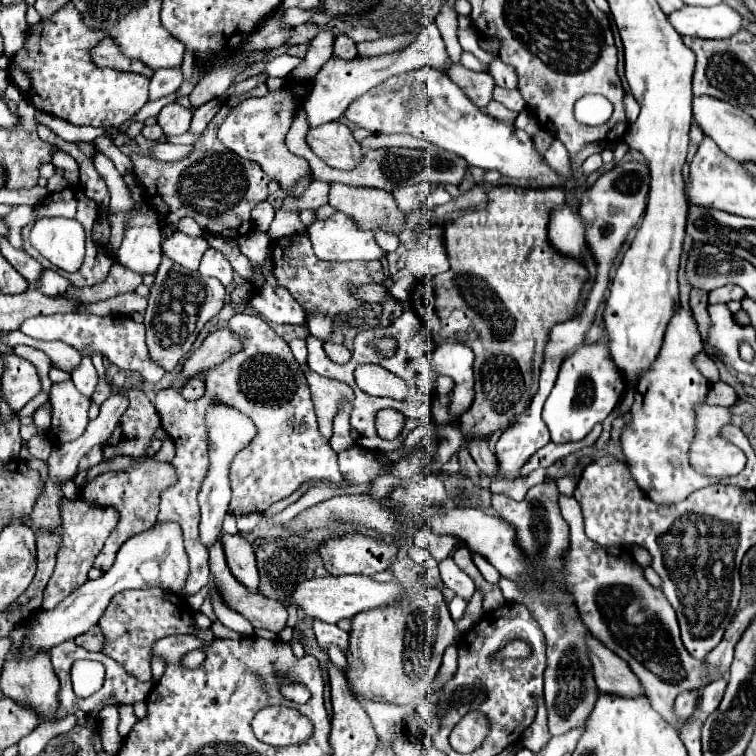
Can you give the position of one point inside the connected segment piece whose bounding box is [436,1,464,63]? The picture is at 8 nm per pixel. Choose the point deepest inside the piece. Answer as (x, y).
(447, 20)

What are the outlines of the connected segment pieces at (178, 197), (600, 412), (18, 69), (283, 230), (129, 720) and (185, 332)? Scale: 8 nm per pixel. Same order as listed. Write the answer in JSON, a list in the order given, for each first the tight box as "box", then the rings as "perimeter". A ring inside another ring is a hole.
[{"box":[130,99,270,239],"perimeter":[[[228,99],[222,103],[216,117],[208,123],[206,131],[194,143],[194,151],[190,157],[174,163],[164,163],[144,155],[140,151],[132,151],[130,159],[134,163],[134,175],[142,181],[146,191],[146,201],[154,211],[158,211],[158,223],[162,229],[178,231],[178,223],[182,217],[192,217],[204,231],[208,233],[226,233],[226,239],[244,237],[250,229],[250,211],[256,203],[268,197],[270,177],[262,171],[262,167],[250,159],[242,159],[224,145],[220,145],[216,131],[230,113],[230,109],[238,103],[238,99]],[[160,201],[166,207],[166,215],[160,215]]]},{"box":[544,337,624,443],"perimeter":[[[606,337],[598,345],[580,347],[574,355],[564,359],[550,399],[544,405],[544,421],[550,429],[552,441],[568,443],[584,439],[596,423],[602,423],[610,415],[614,405],[622,399],[624,389],[624,377],[610,357]]]},{"box":[10,3,150,129],"perimeter":[[[68,3],[48,23],[40,21],[36,27],[28,29],[24,47],[10,61],[10,79],[36,109],[72,125],[104,129],[120,127],[148,101],[150,79],[136,73],[96,67],[88,49],[92,49],[100,39],[104,39],[104,33],[86,27],[76,7]]]},{"box":[268,211,306,239],"perimeter":[[[276,211],[276,217],[268,229],[268,235],[272,239],[278,239],[278,237],[290,237],[298,231],[304,231],[306,227],[300,223],[300,217],[298,213],[284,213],[284,211]]]},{"box":[118,705,138,731],"perimeter":[[[130,705],[120,707],[120,723],[118,723],[118,731],[130,731],[132,725],[134,725],[136,721],[138,721],[138,719],[136,719],[136,715],[134,715],[134,711],[132,711]]]},{"box":[146,259,224,371],"perimeter":[[[162,259],[156,281],[150,287],[148,309],[146,309],[146,343],[148,355],[154,363],[160,363],[164,371],[174,371],[178,361],[192,349],[200,329],[208,323],[224,305],[224,287],[216,277],[206,277],[200,271],[188,271],[170,259]]]}]

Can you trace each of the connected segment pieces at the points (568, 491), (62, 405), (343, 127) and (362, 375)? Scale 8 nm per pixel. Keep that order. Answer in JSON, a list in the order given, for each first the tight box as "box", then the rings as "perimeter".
[{"box":[556,475,576,497],"perimeter":[[[566,475],[566,477],[558,479],[556,485],[558,485],[558,491],[560,491],[562,495],[568,495],[568,497],[574,495],[574,487],[576,487],[576,483],[574,483],[574,475]]]},{"box":[50,379,90,443],"perimeter":[[[72,379],[52,383],[50,403],[54,409],[52,427],[56,429],[56,441],[66,443],[80,437],[88,423],[90,401],[76,391]]]},{"box":[306,121,362,169],"perimeter":[[[342,121],[312,127],[306,135],[306,143],[324,163],[336,169],[352,169],[362,157],[360,145],[352,137],[350,127]]]},{"box":[354,363,410,401],"perimeter":[[[364,363],[364,365],[356,367],[354,377],[356,377],[356,385],[370,395],[392,397],[392,399],[400,399],[400,401],[410,397],[408,385],[402,379],[398,379],[394,373],[386,371],[384,367],[380,367],[376,363]]]}]

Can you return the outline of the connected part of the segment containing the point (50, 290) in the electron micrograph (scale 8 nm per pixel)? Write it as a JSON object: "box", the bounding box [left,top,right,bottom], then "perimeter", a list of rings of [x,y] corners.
{"box":[32,269,72,295],"perimeter":[[[44,269],[40,279],[36,283],[32,283],[32,289],[44,293],[44,295],[62,295],[64,291],[68,291],[72,287],[72,283],[68,283],[68,279],[64,279],[62,275],[58,275],[56,271],[50,271],[50,269]]]}

